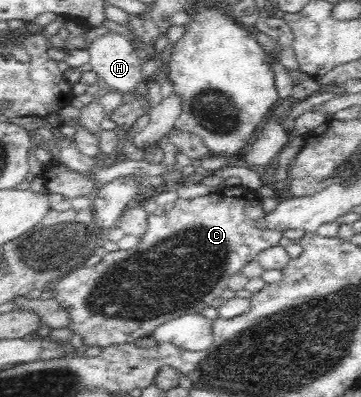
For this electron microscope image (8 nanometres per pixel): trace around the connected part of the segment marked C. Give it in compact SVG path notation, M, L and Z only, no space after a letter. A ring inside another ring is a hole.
M241 185L219 189L219 191L212 192L209 195L200 195L200 197L194 197L194 199L190 200L179 198L173 209L166 210L160 215L154 213L148 214L148 217L146 217L146 229L144 229L144 235L133 249L119 249L112 253L106 253L103 258L97 259L96 263L93 265L87 264L70 272L69 275L64 276L64 279L61 279L54 285L52 289L52 297L56 302L58 302L58 305L60 305L62 309L68 312L68 325L66 328L72 330L74 335L78 335L83 343L88 345L88 348L96 347L100 348L100 351L102 351L104 348L110 346L124 344L136 345L140 339L150 337L151 335L153 336L156 328L168 323L168 321L172 321L174 318L180 317L184 314L201 314L206 307L210 305L216 306L217 303L222 300L222 294L226 291L228 280L231 276L240 272L244 265L256 259L262 251L278 245L278 241L280 241L282 237L280 234L281 231L263 225L266 211L262 208L262 200L263 199L258 195L257 191L248 189Z

